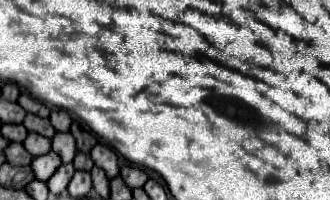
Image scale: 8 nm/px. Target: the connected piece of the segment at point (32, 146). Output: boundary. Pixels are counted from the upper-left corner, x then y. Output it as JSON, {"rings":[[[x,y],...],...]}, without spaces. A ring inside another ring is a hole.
{"rings":[[[30,132],[28,138],[24,140],[24,148],[32,154],[32,156],[42,156],[46,152],[50,152],[50,140],[36,134],[36,132]]]}

